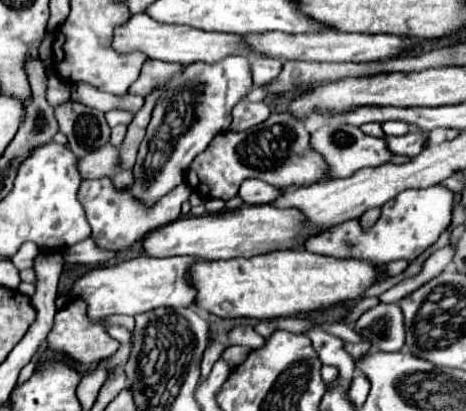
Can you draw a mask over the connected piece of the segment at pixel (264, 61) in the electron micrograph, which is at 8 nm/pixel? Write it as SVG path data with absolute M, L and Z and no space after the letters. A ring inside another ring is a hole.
M259 58L259 60L251 60L251 76L255 86L263 86L269 80L273 80L277 76L277 72L281 70L283 60L279 58Z

